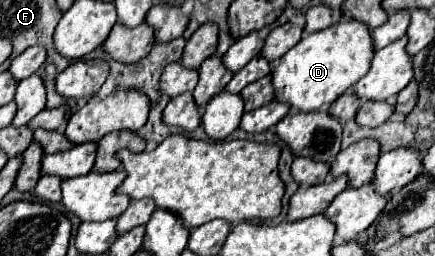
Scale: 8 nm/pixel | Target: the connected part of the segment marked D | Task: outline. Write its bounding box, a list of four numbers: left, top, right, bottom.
[272,20,374,112]

